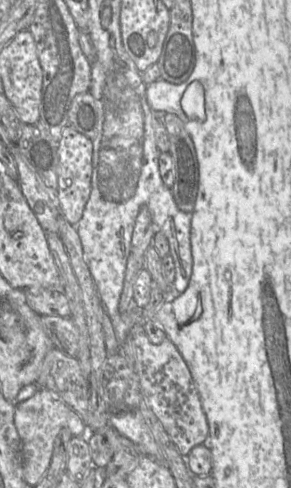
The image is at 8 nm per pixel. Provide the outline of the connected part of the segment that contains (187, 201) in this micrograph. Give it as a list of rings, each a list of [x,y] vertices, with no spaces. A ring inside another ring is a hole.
[[[165,113],[163,121],[170,140],[175,169],[171,192],[178,208],[192,214],[199,189],[199,164],[192,138],[184,122],[174,113]]]

